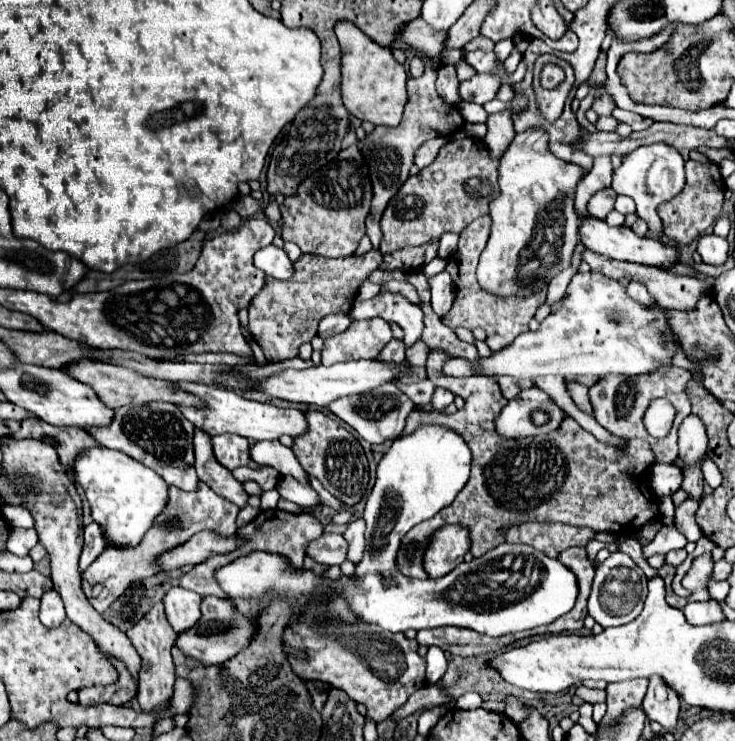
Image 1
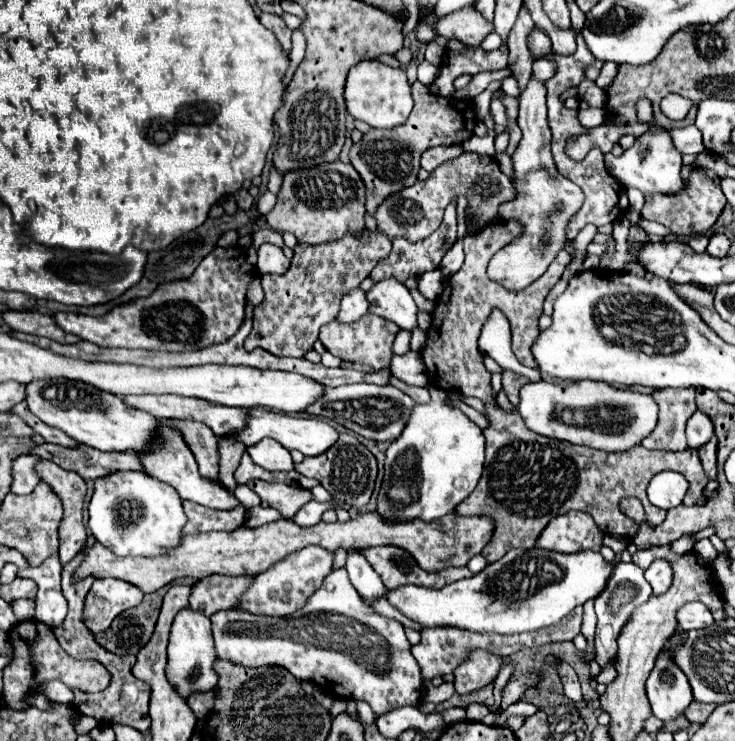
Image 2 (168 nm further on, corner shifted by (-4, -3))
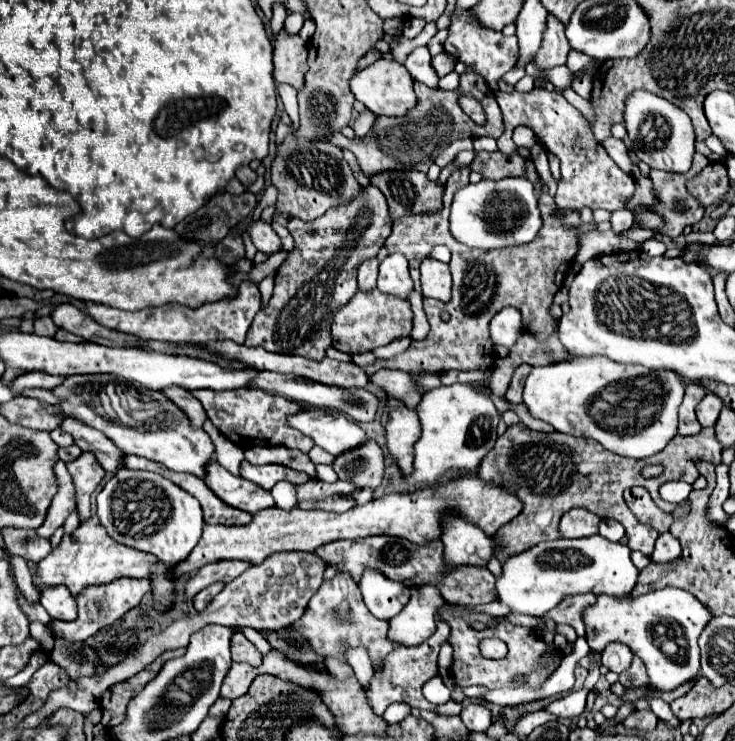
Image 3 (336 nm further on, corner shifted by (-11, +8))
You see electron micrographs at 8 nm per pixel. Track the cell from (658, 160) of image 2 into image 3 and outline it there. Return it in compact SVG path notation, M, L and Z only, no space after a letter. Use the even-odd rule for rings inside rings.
M635 91L625 99L625 129L629 147L653 169L685 173L695 153L695 129L683 109L649 91Z

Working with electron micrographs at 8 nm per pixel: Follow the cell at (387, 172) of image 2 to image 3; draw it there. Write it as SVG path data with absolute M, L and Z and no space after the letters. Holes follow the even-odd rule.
M467 67L465 73L461 73L461 85L457 91L443 91L443 89L431 89L423 83L417 83L417 107L413 107L411 111L407 111L403 117L377 117L375 125L371 127L371 131L361 137L361 139L349 139L341 133L331 133L331 135L325 135L321 137L323 141L327 143L333 143L341 149L349 149L359 165L361 165L361 171L371 177L375 173L381 173L381 171L389 171L389 169L401 169L401 167L407 167L407 165L413 165L413 171L427 171L435 157L447 147L451 145L451 141L455 139L463 139L463 137L493 137L493 139L499 139L501 133L503 133L503 115L501 115L501 109L497 105L497 99L495 99L495 93L491 91L491 87L487 85L487 81L475 73L473 67ZM465 93L473 93L477 95L477 99L483 103L485 107L485 113L487 113L487 125L485 127L479 127L477 123L473 123L473 119L459 107L457 99L459 95L465 95Z

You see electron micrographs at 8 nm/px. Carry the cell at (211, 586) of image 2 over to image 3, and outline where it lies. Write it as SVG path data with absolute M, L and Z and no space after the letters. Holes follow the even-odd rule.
M219 583L219 585L209 585L207 589L199 591L199 593L193 597L193 607L195 607L197 611L203 611L203 609L211 603L211 599L213 599L217 593L221 593L223 587L225 587L225 585Z

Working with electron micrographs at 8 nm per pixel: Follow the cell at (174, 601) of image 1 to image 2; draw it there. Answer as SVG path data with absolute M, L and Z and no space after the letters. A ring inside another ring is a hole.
M190 606L182 608L172 624L170 630L170 642L168 642L168 680L180 690L184 698L188 698L192 692L206 692L212 690L218 682L216 672L212 670L212 664L216 660L216 652L212 648L212 630L210 630L210 618L204 612L192 610Z

